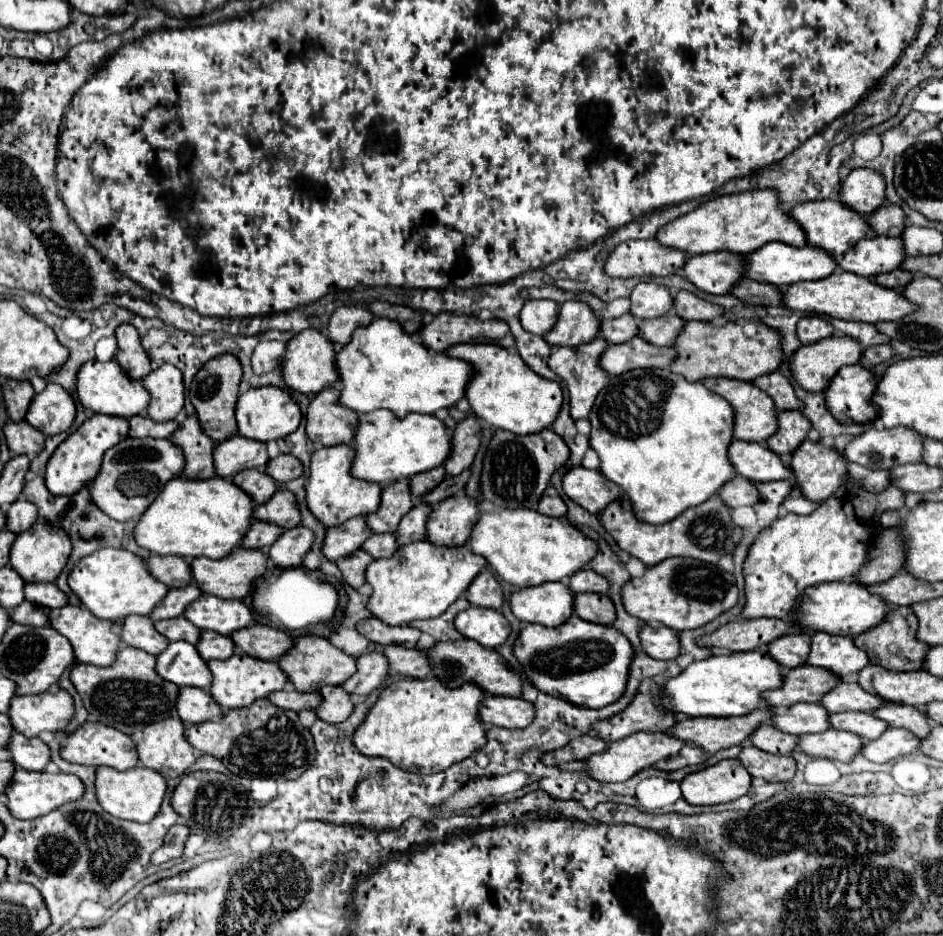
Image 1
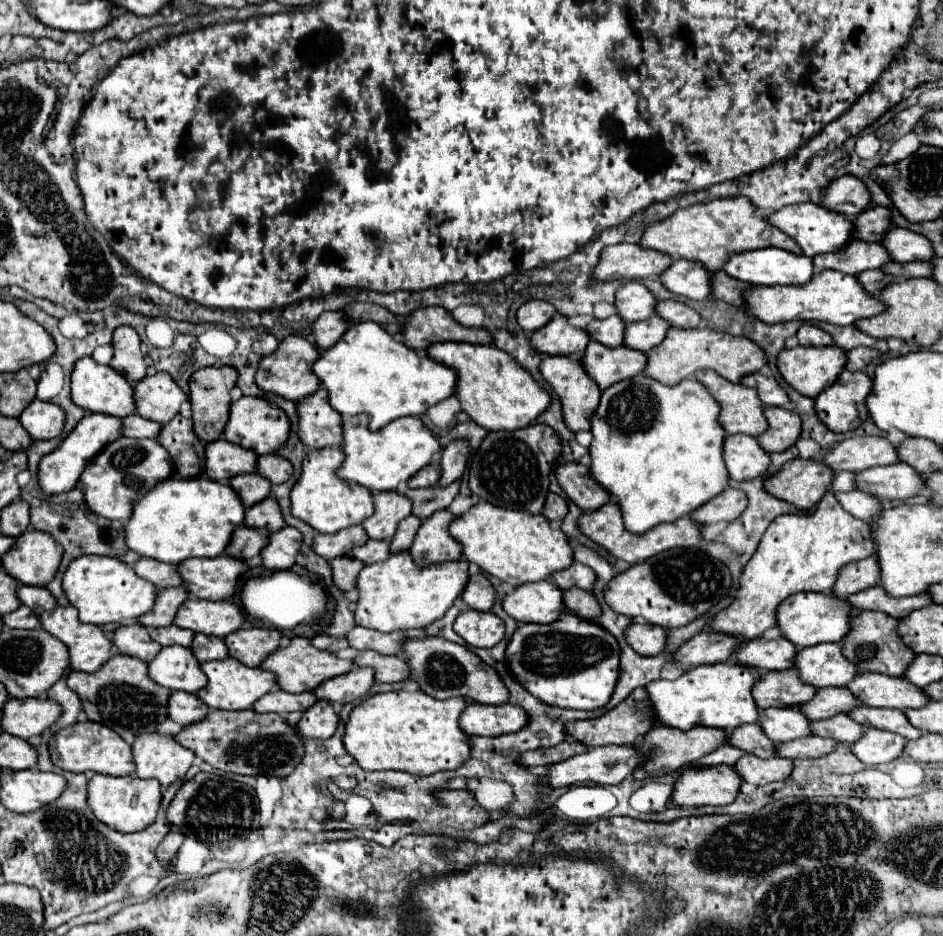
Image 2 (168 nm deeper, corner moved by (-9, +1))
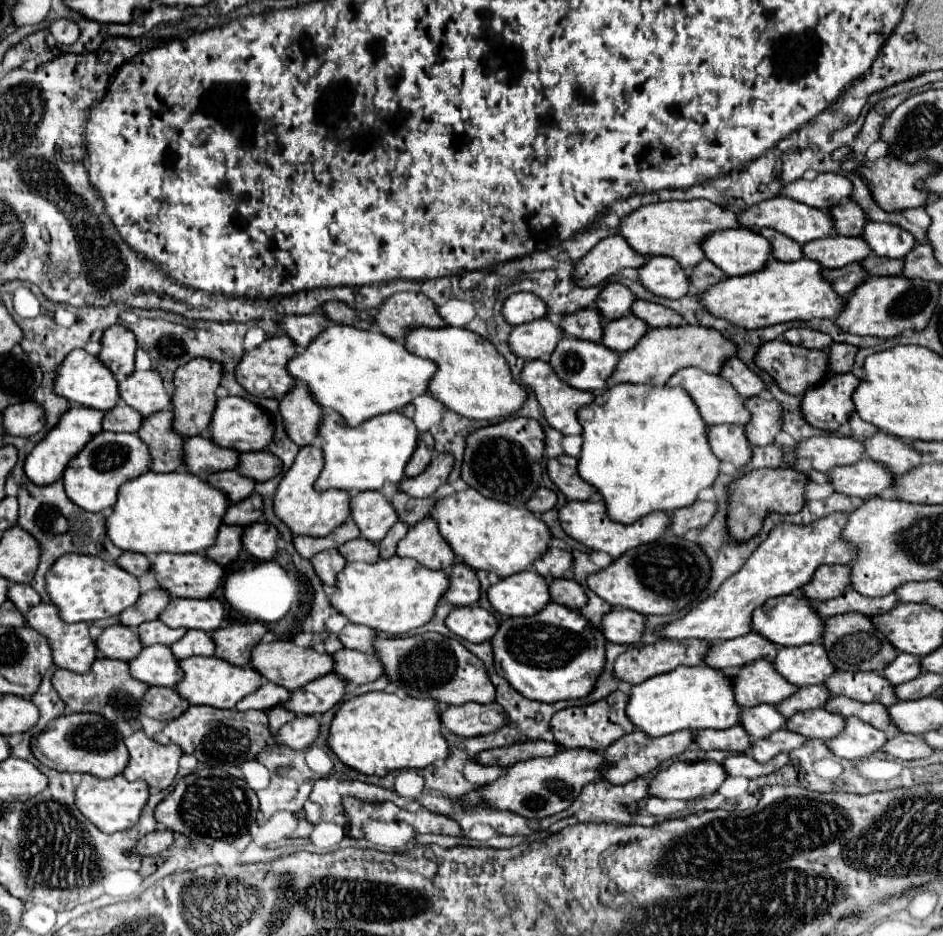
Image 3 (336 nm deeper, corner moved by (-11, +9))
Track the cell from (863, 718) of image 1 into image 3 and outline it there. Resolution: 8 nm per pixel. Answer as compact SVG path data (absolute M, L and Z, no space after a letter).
M815 709L815 711L807 711L807 713L797 713L793 717L789 717L787 721L787 729L801 733L809 739L833 739L843 731L845 725L845 717L831 713L827 709Z

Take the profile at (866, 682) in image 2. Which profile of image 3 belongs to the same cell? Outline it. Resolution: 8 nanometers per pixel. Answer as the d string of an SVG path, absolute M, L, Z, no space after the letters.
M837 671L837 675L827 679L825 685L833 695L845 695L845 697L861 701L861 703L879 701L887 707L893 703L899 703L895 685L891 685L891 681L887 681L879 673Z

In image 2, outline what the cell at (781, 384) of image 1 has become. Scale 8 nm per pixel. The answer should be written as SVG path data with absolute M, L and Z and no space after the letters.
M753 373L753 375L745 375L745 379L741 379L741 383L747 387L753 387L765 407L771 407L771 405L787 407L787 403L789 403L787 393L779 387L779 383L773 377Z

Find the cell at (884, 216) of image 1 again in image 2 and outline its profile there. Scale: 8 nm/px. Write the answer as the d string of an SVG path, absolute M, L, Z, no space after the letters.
M871 205L861 215L857 215L857 219L853 221L855 237L861 241L867 241L867 243L883 239L887 229L891 229L889 215L891 215L889 209L879 207L879 205Z

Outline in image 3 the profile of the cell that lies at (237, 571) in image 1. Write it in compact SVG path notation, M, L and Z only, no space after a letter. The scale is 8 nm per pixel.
M159 553L151 559L151 569L157 579L157 583L169 593L177 597L191 597L191 599L207 599L211 593L219 587L225 571L219 563L211 561L205 553L185 553L185 555L175 555L175 553Z

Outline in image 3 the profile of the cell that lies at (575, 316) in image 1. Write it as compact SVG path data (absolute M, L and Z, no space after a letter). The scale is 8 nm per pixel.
M541 317L531 323L513 327L509 345L515 355L519 355L527 361L549 359L557 347L557 341L563 337L565 337L565 333L557 323L549 321L549 317Z

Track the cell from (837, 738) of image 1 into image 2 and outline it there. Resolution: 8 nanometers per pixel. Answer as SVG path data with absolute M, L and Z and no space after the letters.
M809 735L805 739L793 739L789 743L777 745L775 753L779 757L787 757L787 759L817 759L817 757L823 757L829 751L833 751L835 745L837 745L837 741L833 741L833 739Z

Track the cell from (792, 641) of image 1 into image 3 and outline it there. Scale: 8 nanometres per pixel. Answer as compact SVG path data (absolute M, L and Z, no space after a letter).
M755 631L751 635L711 643L711 649L705 657L705 663L721 669L721 671L735 671L747 663L753 663L757 659L775 659L777 647L763 635L757 635Z

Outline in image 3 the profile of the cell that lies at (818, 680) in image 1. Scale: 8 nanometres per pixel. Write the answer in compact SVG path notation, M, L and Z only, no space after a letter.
M755 661L741 667L735 675L735 697L741 707L755 707L759 703L779 705L791 697L799 687L793 687L775 671L771 661Z

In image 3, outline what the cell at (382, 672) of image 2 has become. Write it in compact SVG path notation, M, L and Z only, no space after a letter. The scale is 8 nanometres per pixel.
M341 649L333 655L335 667L333 671L343 675L349 683L369 683L379 679L385 673L385 667L375 653L363 653L353 649Z

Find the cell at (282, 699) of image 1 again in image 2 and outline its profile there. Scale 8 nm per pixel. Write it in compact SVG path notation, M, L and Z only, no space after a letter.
M273 689L269 695L263 695L257 703L253 703L253 711L259 713L277 713L287 715L291 711L307 711L315 703L313 693L285 693L281 689Z

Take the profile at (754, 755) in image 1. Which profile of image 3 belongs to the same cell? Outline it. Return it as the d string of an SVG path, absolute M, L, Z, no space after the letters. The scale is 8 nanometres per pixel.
M735 753L735 755L727 757L723 765L725 765L725 771L729 775L741 775L741 777L747 777L747 779L755 779L755 777L763 777L763 775L779 771L787 761L789 761L787 753L779 753L767 763L759 763L747 753Z

